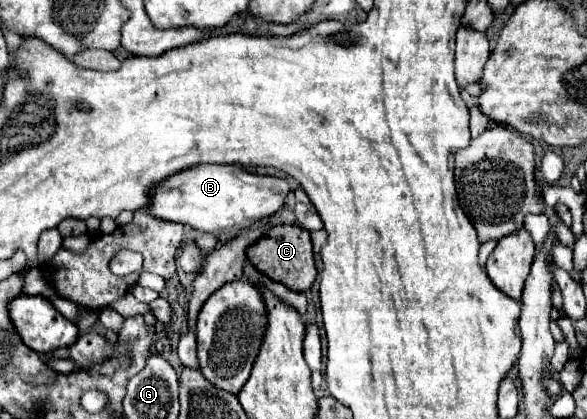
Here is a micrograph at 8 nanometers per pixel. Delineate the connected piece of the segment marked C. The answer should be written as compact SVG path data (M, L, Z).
M284 223L272 225L256 243L252 243L246 249L246 255L260 273L268 275L270 279L274 279L278 283L284 283L286 287L290 287L294 291L310 289L316 279L312 241L310 241L310 233L304 227L284 225Z

